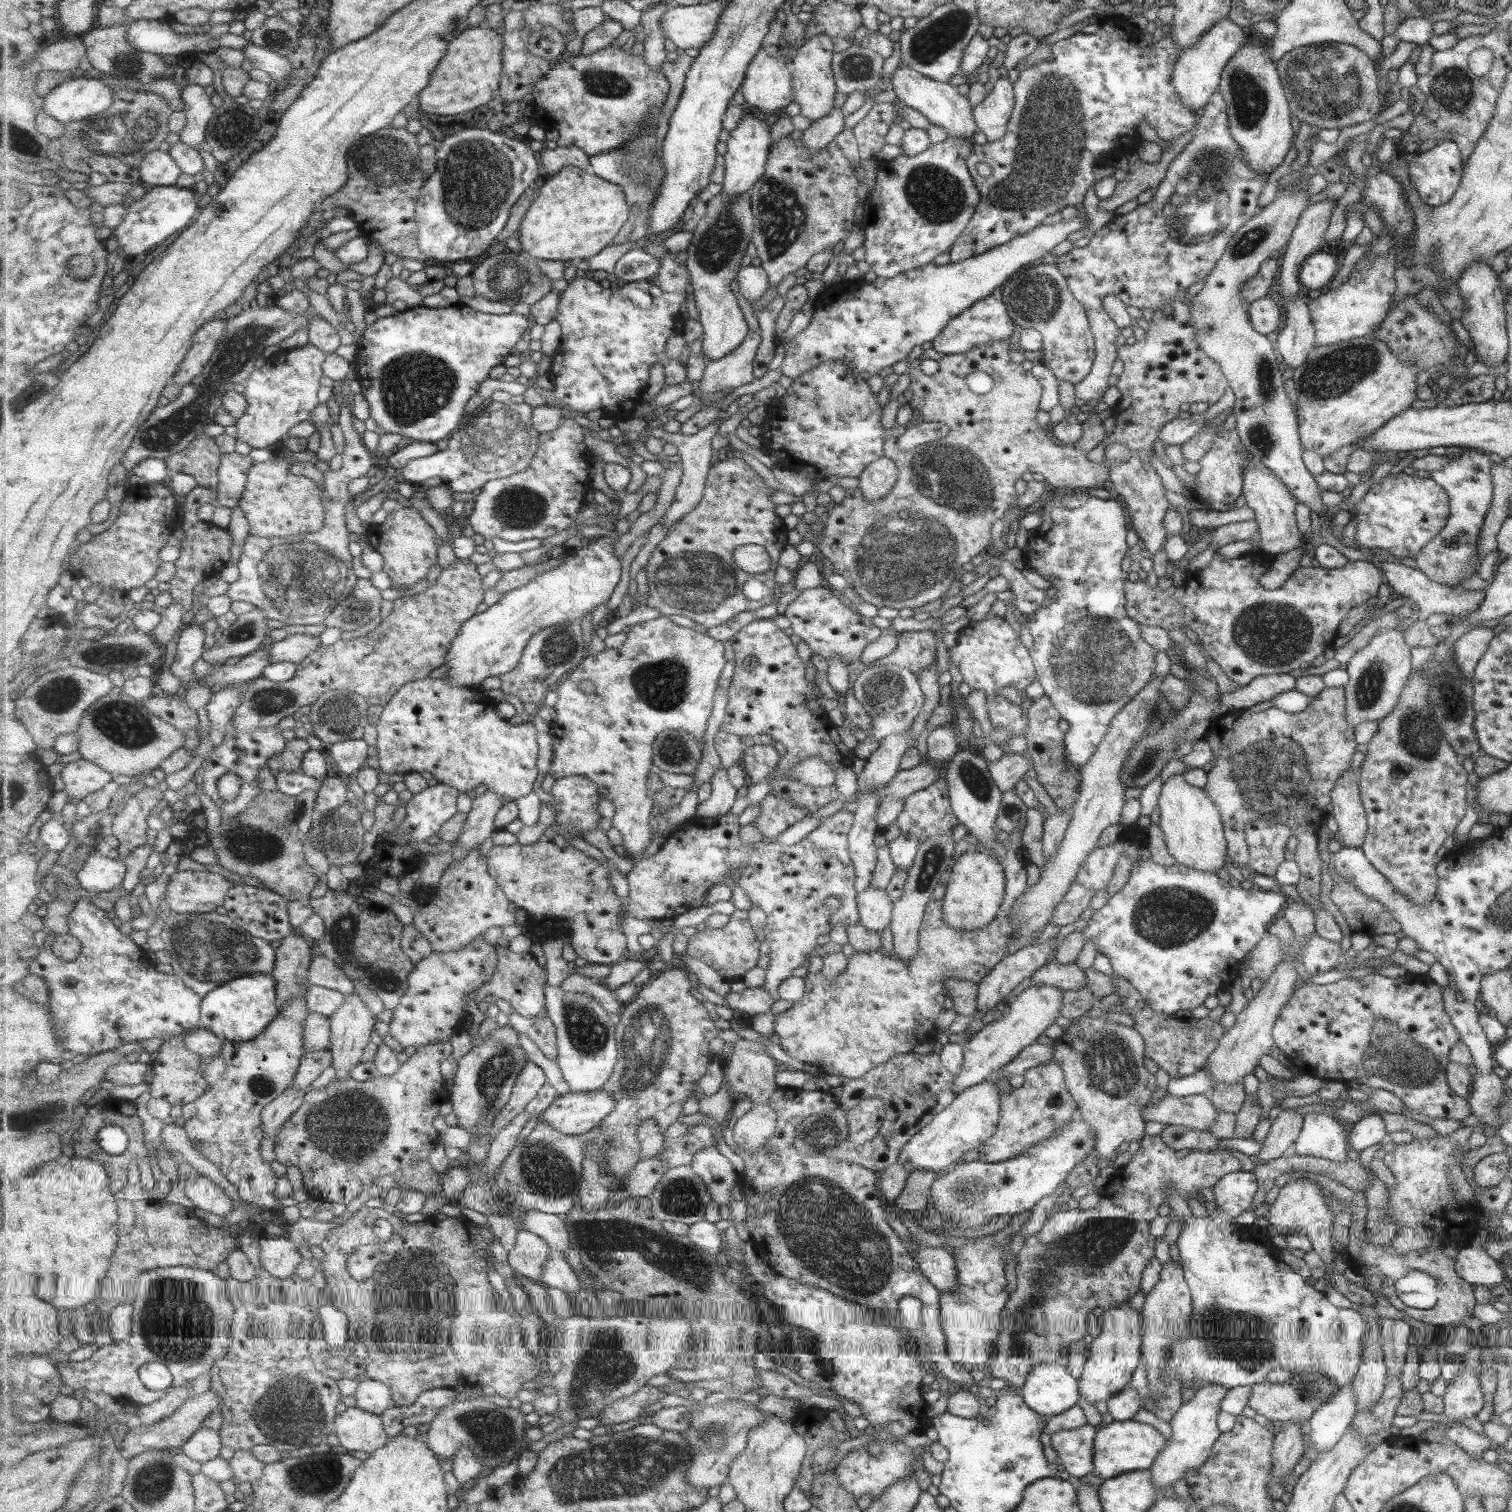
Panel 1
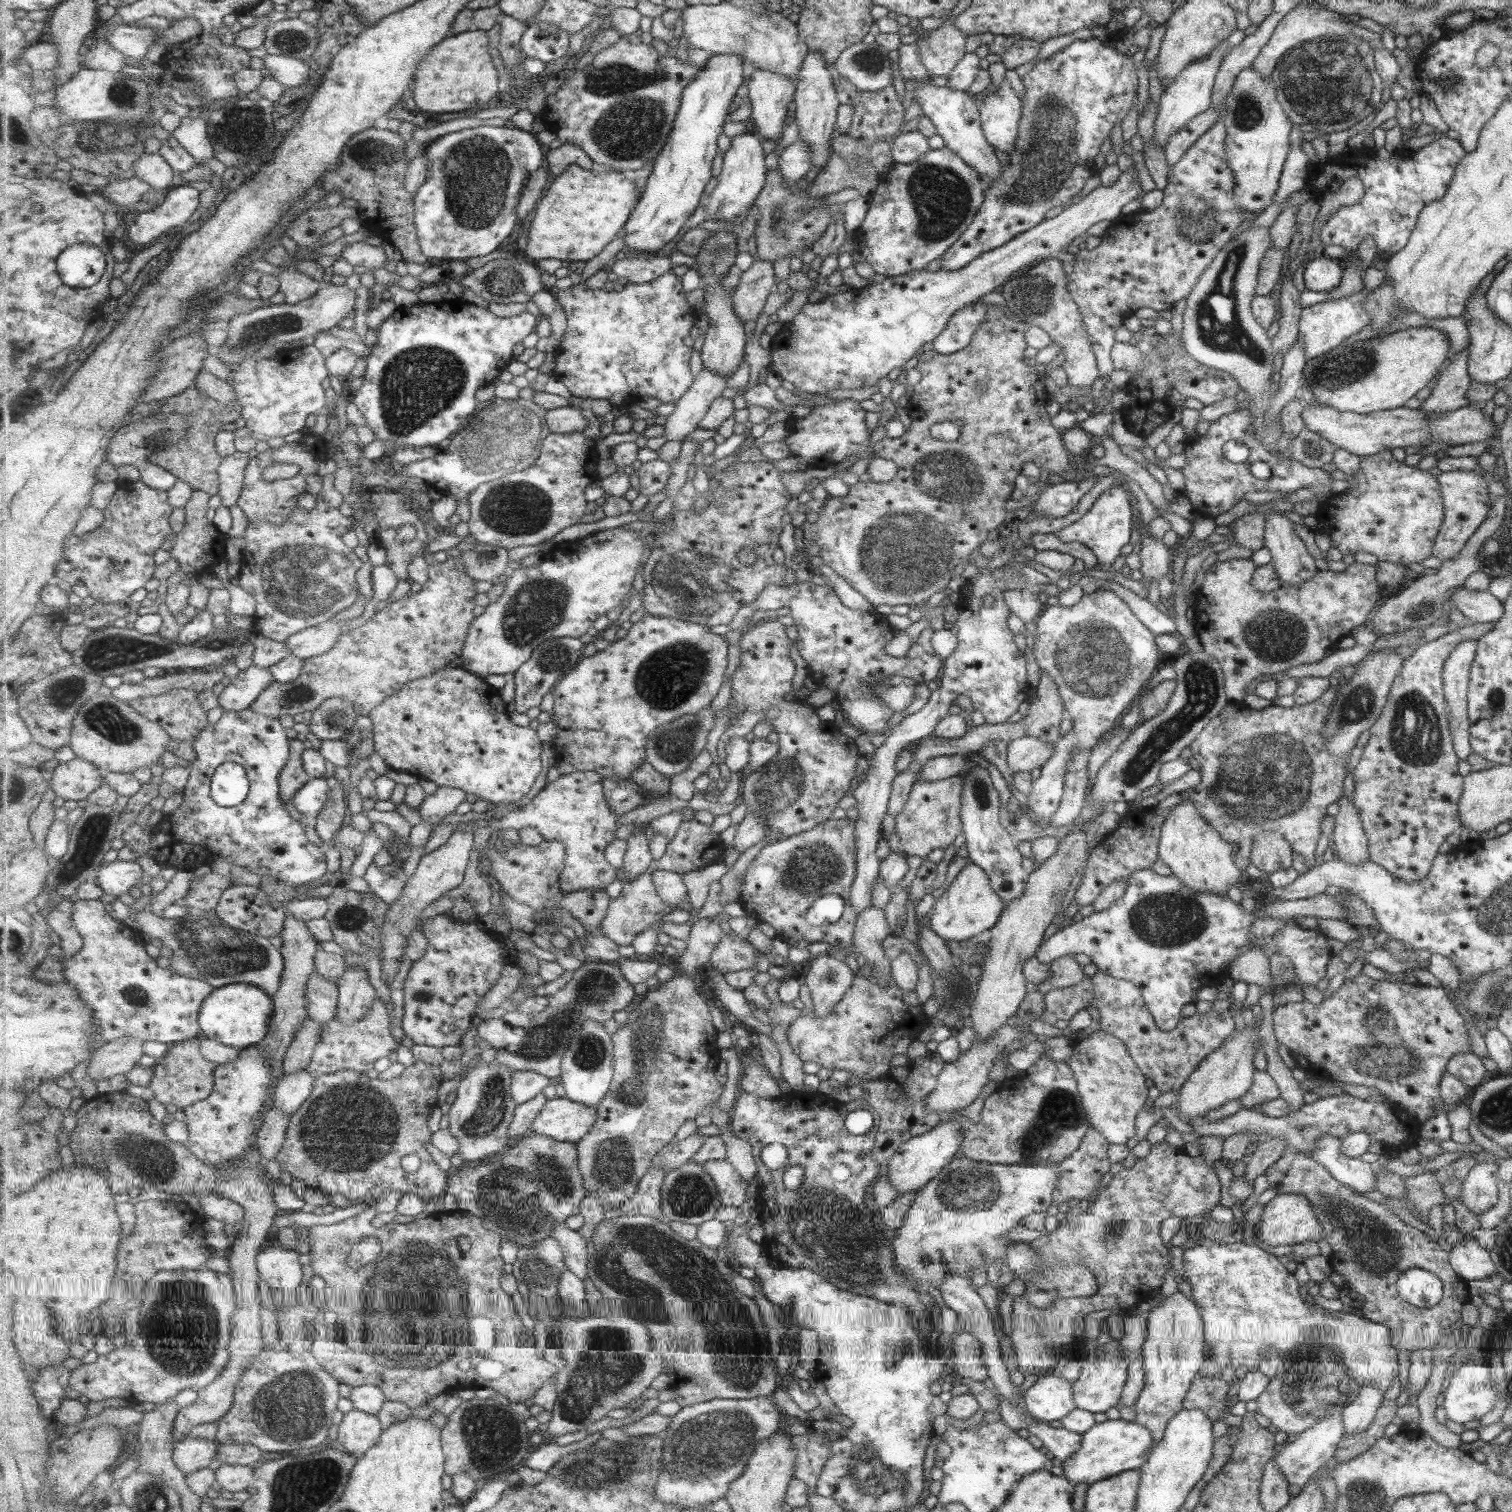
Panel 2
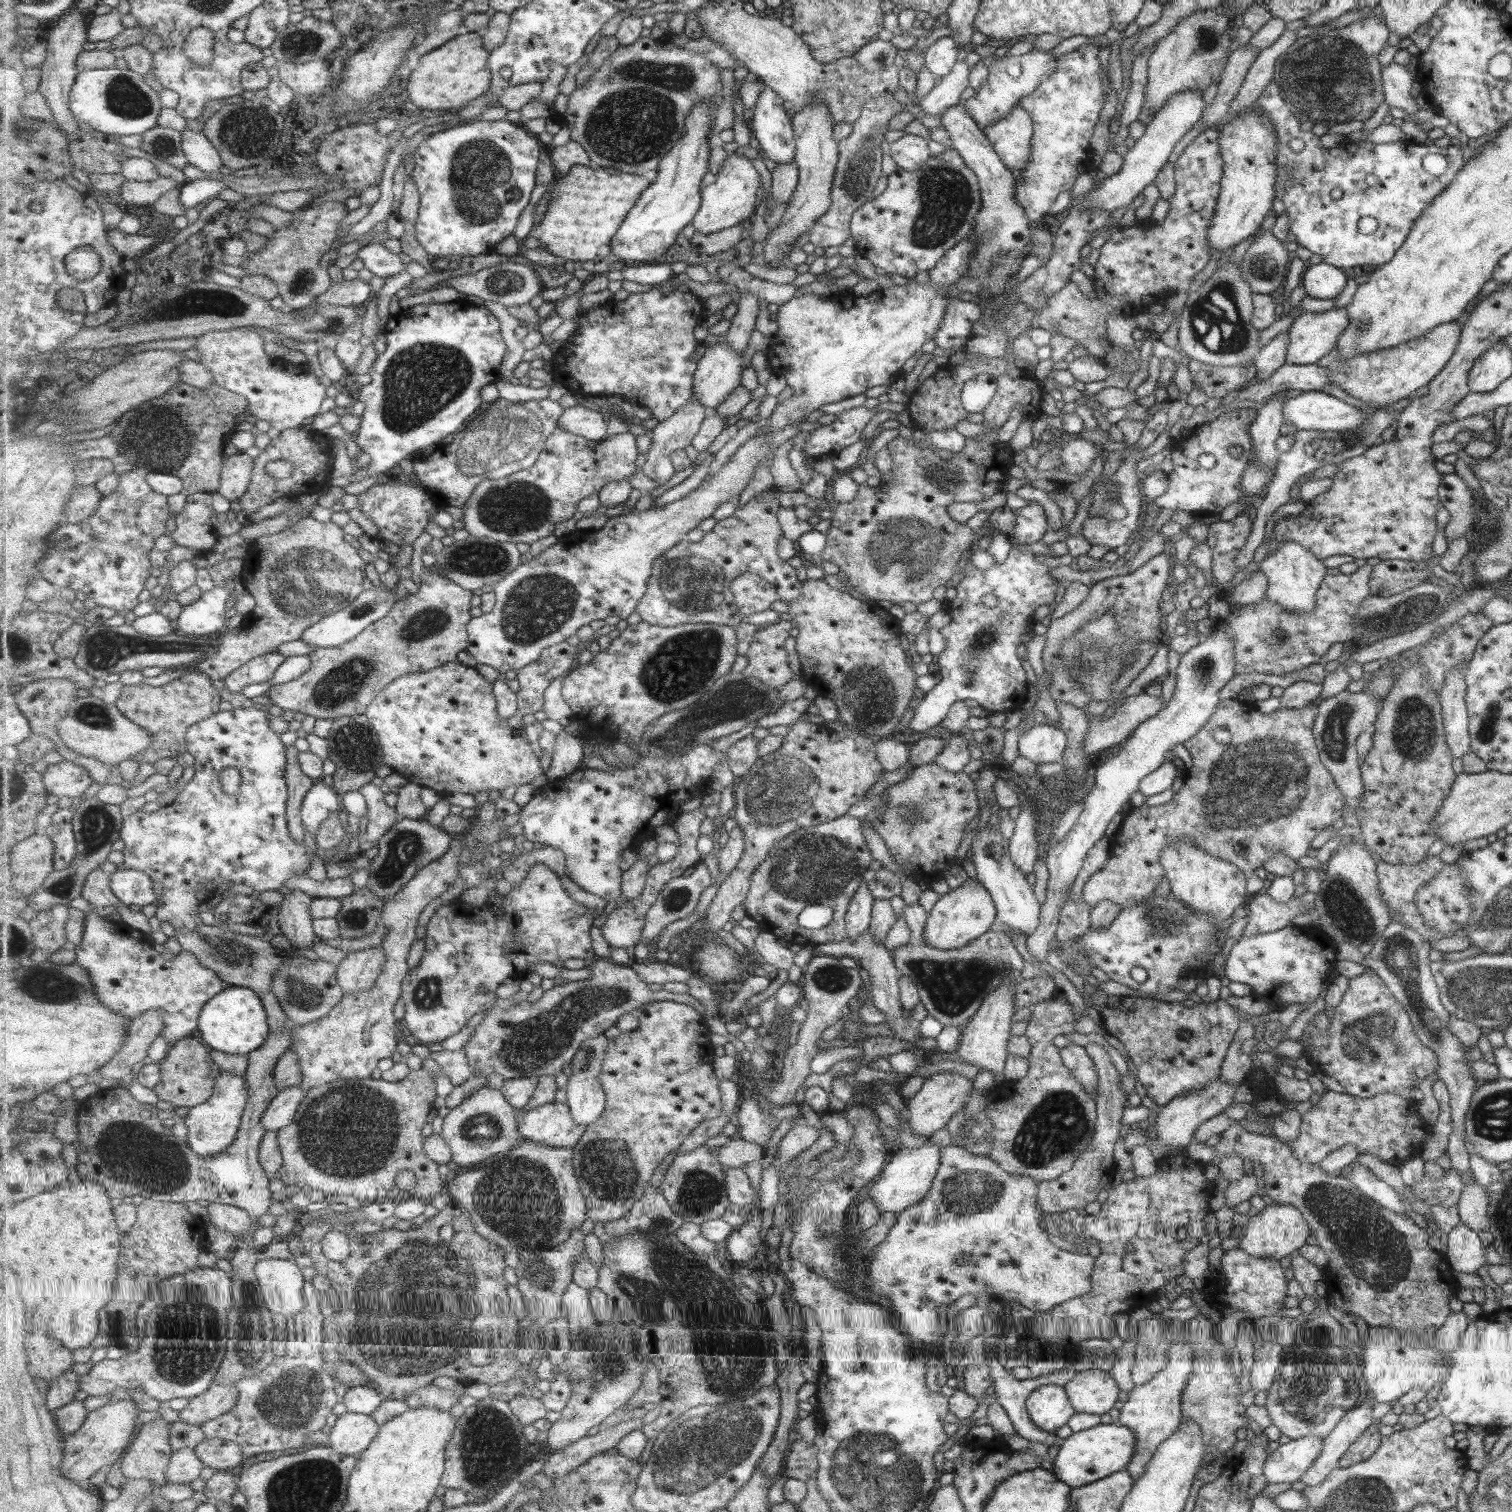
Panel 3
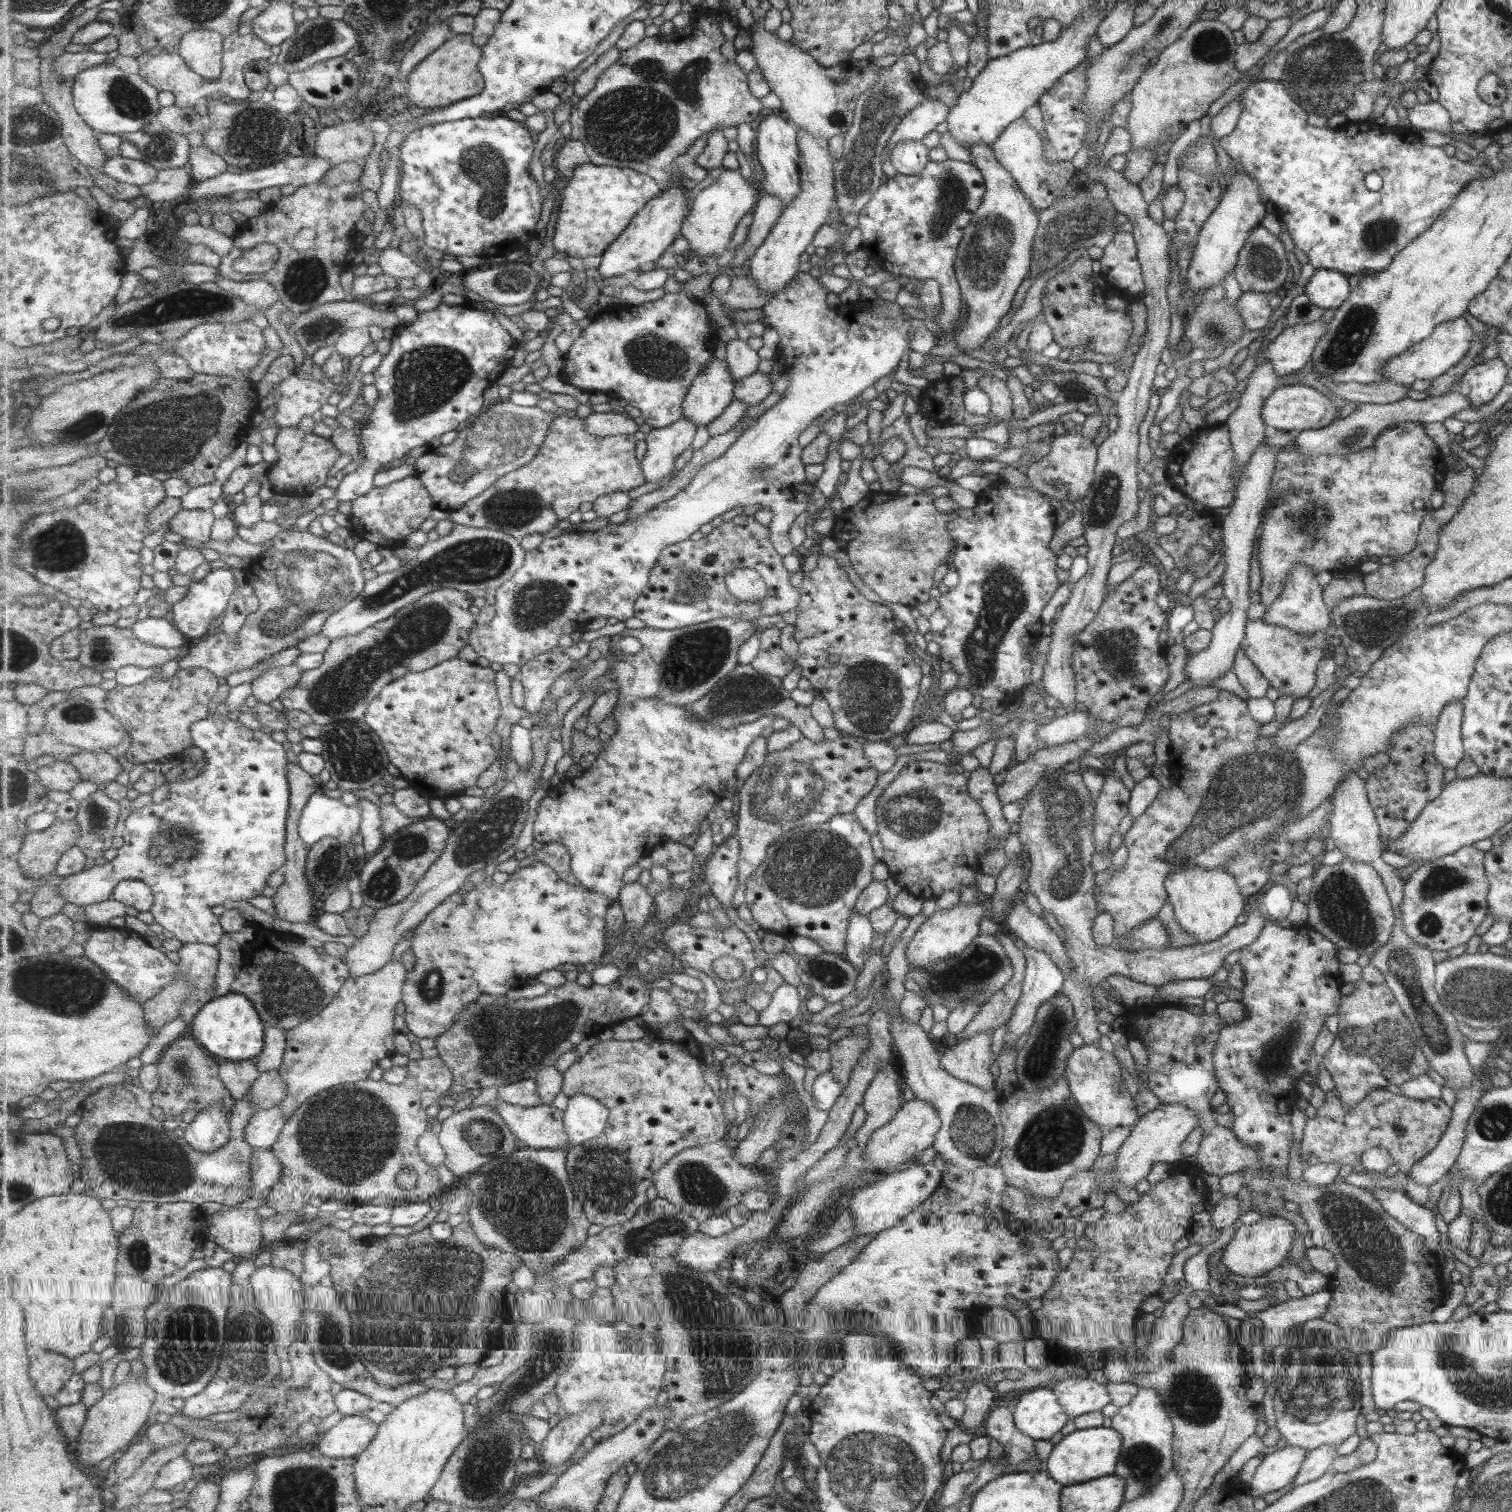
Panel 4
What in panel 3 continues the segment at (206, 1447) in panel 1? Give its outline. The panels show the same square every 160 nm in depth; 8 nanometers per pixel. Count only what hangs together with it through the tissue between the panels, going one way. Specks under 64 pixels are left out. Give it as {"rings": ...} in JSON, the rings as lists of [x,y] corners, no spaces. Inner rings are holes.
{"rings":[[[185,1447],[174,1451],[167,1476],[171,1483],[187,1484],[197,1480],[206,1464],[199,1458],[195,1447]]]}

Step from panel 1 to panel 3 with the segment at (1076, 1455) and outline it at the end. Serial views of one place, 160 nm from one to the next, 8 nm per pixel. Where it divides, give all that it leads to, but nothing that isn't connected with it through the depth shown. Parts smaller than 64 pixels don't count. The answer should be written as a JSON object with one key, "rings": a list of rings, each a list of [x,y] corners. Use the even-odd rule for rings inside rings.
{"rings":[[[992,1340],[984,1341],[983,1349],[986,1356],[985,1365],[989,1368],[989,1377],[992,1380],[996,1401],[1002,1406],[1002,1409],[1005,1411],[1005,1414],[1011,1421],[1014,1432],[1029,1442],[1040,1442],[1041,1444],[1046,1444],[1047,1446],[1053,1444],[1058,1437],[1055,1435],[1055,1433],[1047,1432],[1045,1429],[1035,1426],[1035,1424],[1030,1421],[1029,1415],[1027,1414],[1025,1408],[1025,1401],[1027,1400],[1029,1393],[1035,1387],[1055,1383],[1063,1386],[1065,1382],[1067,1382],[1065,1372],[1055,1372],[1055,1374],[1051,1374],[1051,1376],[1039,1376],[1039,1378],[1028,1377],[1025,1382],[1021,1382],[1020,1380],[1016,1380],[1009,1371],[1005,1370],[999,1355],[997,1342]]]}

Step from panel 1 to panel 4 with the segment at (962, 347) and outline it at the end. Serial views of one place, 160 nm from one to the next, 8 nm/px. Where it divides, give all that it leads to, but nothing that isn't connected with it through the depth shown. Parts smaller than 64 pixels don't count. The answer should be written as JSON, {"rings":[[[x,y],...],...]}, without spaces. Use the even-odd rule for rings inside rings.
{"rings":[[[958,160],[928,161],[918,175],[896,173],[888,177],[886,183],[874,192],[870,201],[861,209],[857,219],[857,228],[861,232],[861,244],[858,249],[871,257],[880,270],[891,275],[907,277],[910,280],[935,280],[939,283],[941,294],[941,312],[936,316],[936,324],[941,331],[956,334],[961,310],[960,288],[954,276],[953,264],[956,260],[957,247],[963,238],[964,229],[971,222],[984,195],[984,180],[976,165]]]}

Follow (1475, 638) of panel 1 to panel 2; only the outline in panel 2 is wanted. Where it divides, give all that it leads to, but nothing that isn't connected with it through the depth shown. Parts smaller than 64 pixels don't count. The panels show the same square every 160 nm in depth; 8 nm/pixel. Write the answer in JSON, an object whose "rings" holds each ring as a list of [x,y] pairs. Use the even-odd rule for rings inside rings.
{"rings":[[[1468,640],[1456,644],[1452,652],[1445,659],[1444,695],[1449,705],[1449,728],[1453,734],[1453,749],[1457,757],[1465,761],[1471,755],[1468,742],[1466,715],[1466,692],[1469,682],[1470,666],[1476,653],[1476,641]]]}

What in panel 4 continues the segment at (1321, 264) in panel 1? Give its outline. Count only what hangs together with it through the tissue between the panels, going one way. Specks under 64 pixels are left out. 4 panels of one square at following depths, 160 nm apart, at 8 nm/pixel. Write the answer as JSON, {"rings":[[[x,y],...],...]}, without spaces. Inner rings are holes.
{"rings":[[[1315,269],[1305,284],[1304,296],[1321,310],[1337,309],[1347,300],[1347,278],[1333,270]]]}

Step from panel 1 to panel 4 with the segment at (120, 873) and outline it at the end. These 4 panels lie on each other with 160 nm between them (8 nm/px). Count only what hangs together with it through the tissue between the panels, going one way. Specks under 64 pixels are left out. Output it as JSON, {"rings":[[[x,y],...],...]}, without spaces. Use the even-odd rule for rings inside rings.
{"rings":[[[137,879],[124,880],[120,883],[115,888],[112,899],[139,912],[151,912],[156,903],[156,894],[153,894],[149,884]]]}

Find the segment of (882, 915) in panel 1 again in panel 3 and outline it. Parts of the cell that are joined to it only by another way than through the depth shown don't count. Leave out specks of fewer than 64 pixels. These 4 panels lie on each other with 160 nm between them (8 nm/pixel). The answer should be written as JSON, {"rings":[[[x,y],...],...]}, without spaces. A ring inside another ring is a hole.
{"rings":[[[869,929],[861,931],[854,939],[846,937],[836,943],[816,944],[814,945],[813,955],[825,955],[829,957],[849,956],[856,960],[862,968],[867,971],[870,982],[871,1002],[877,1010],[883,1012],[886,1018],[886,1024],[894,1032],[894,1036],[901,1039],[912,1041],[916,1035],[915,1022],[907,1022],[901,1017],[902,1005],[898,999],[898,970],[895,968],[894,962],[890,957],[890,952],[884,947],[884,943],[876,941]]]}

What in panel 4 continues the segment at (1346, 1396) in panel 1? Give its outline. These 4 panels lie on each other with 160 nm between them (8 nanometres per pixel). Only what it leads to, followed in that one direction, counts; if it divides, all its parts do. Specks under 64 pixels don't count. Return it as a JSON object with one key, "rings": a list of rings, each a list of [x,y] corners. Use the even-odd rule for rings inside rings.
{"rings":[[[1280,1445],[1272,1453],[1266,1454],[1252,1476],[1247,1493],[1251,1497],[1257,1498],[1257,1496],[1263,1496],[1267,1492],[1275,1492],[1275,1490],[1291,1484],[1307,1453],[1305,1449],[1296,1446]]]}

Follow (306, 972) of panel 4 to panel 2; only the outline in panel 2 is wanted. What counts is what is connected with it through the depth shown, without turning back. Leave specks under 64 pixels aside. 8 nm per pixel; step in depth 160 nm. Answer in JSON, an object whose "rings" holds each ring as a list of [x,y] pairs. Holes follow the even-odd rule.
{"rings":[[[315,972],[309,981],[306,997],[309,1019],[323,1024],[336,1018],[340,999],[338,983],[327,980]]]}

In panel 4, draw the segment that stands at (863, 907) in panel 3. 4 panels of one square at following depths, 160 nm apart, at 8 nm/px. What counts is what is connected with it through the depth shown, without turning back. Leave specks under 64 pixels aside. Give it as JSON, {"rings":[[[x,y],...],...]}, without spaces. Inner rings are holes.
{"rings":[[[851,913],[848,918],[847,942],[843,958],[859,970],[869,953],[873,950],[869,946],[872,941],[874,930],[871,928],[867,916],[861,913]]]}

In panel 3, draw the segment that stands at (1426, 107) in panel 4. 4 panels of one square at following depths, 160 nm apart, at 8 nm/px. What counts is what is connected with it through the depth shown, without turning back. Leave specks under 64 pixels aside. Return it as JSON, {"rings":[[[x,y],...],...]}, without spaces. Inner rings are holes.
{"rings":[[[1391,62],[1389,66],[1381,68],[1381,80],[1384,85],[1384,99],[1390,107],[1401,108],[1408,115],[1412,115],[1418,108],[1414,98],[1409,95],[1411,82],[1416,80],[1403,66]]]}

